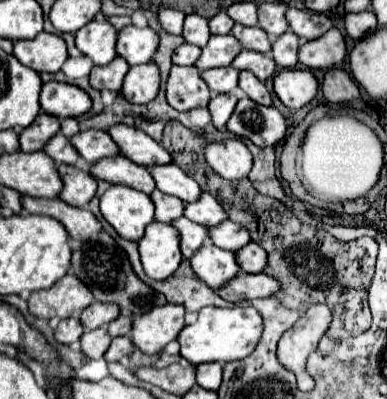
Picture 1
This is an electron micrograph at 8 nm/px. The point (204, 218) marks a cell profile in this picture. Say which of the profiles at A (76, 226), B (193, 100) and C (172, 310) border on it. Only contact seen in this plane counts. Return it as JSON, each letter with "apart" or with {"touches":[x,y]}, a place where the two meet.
{"A":"apart","B":"apart","C":"apart"}

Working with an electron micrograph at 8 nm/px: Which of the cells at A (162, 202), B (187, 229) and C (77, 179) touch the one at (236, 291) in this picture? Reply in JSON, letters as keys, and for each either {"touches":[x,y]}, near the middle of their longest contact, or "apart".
{"A":"apart","B":"apart","C":"apart"}

